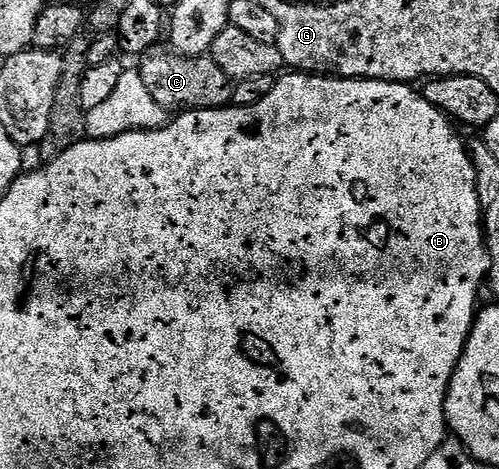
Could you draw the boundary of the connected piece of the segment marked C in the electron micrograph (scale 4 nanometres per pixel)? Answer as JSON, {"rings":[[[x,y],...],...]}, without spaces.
{"rings":[[[165,50],[147,54],[140,64],[144,85],[148,85],[148,93],[152,93],[152,97],[156,97],[160,105],[174,113],[191,109],[211,111],[217,107],[225,107],[233,100],[235,81],[220,69],[214,59],[180,55],[173,50]]]}

